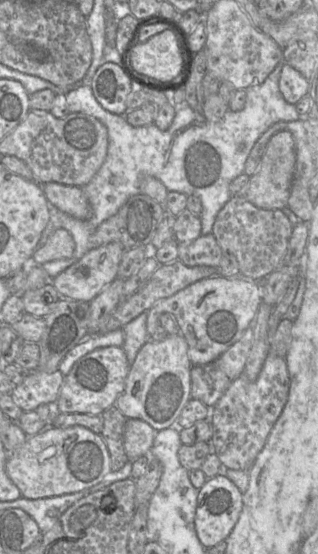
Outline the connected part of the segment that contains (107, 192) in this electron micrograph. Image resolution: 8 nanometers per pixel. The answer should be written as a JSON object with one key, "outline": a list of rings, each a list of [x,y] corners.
{"outline":[[[280,62],[264,82],[245,89],[246,102],[240,111],[228,110],[216,121],[208,121],[202,113],[188,105],[177,107],[170,127],[162,131],[155,124],[134,127],[125,116],[105,110],[96,100],[90,85],[82,85],[65,94],[70,113],[85,113],[100,120],[108,130],[107,156],[91,181],[82,187],[92,209],[89,219],[74,218],[49,202],[49,221],[42,231],[35,250],[42,248],[48,237],[57,229],[67,230],[75,241],[70,258],[48,261],[38,265],[30,256],[23,264],[26,272],[32,266],[42,266],[51,278],[76,263],[90,250],[90,236],[106,219],[113,216],[132,196],[140,193],[140,182],[145,176],[161,181],[168,191],[196,195],[202,203],[201,235],[212,233],[219,211],[232,197],[229,185],[244,173],[246,160],[259,137],[273,124],[296,121],[301,118],[295,105],[288,103],[279,90],[280,73],[285,62]]]}

